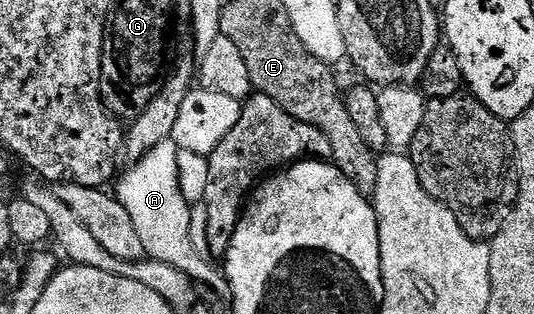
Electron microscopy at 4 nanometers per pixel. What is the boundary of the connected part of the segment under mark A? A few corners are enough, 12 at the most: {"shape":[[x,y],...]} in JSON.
{"shape":[[171,138],[117,180],[145,254],[193,281],[228,282],[192,244]]}

